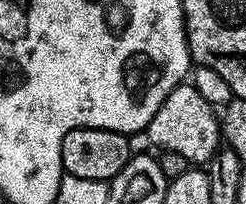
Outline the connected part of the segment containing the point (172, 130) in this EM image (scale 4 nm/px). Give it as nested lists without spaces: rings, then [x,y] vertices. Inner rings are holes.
[[[192,81],[180,83],[158,105],[158,113],[150,117],[146,128],[150,142],[160,151],[182,153],[189,165],[207,165],[222,147],[222,123],[218,111],[208,104],[208,99],[192,84]]]

